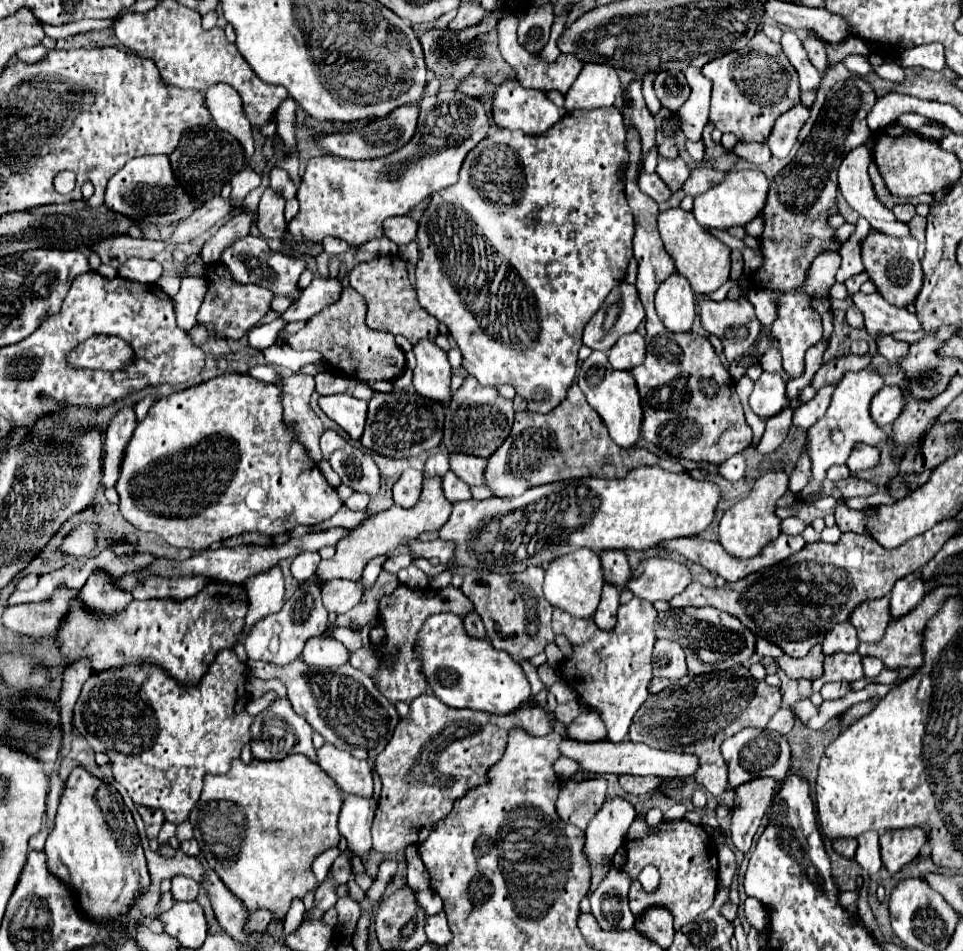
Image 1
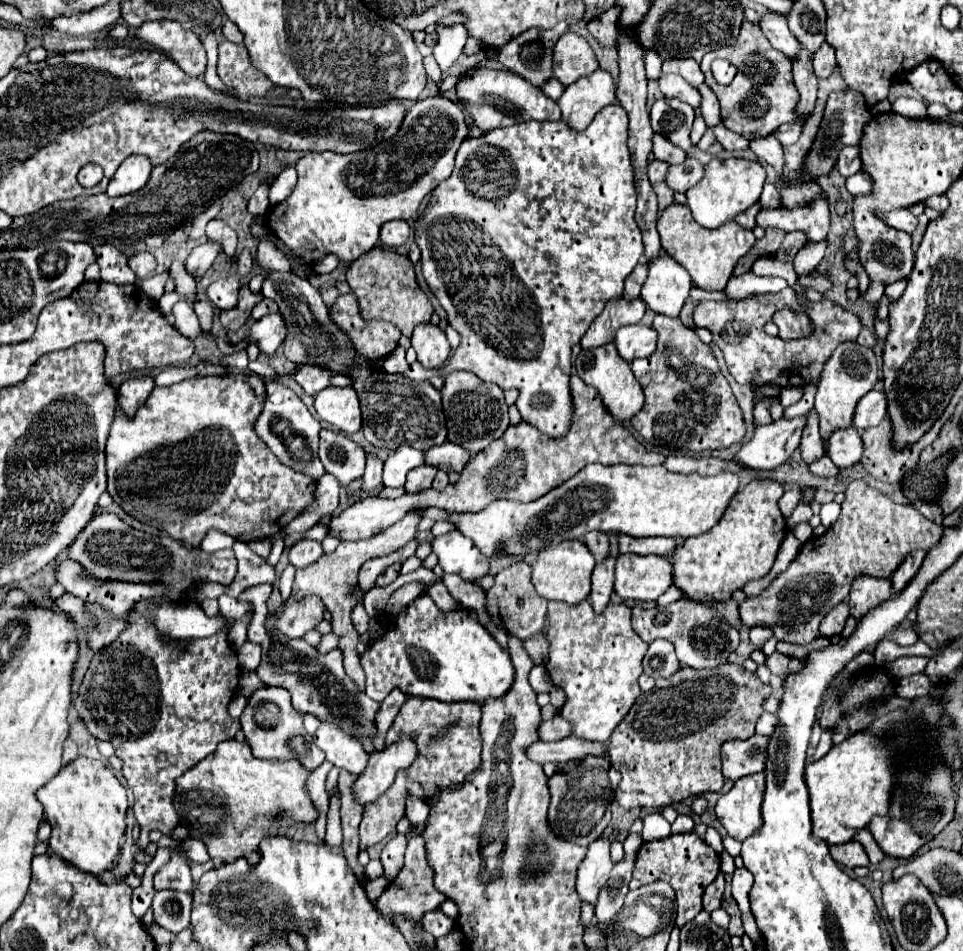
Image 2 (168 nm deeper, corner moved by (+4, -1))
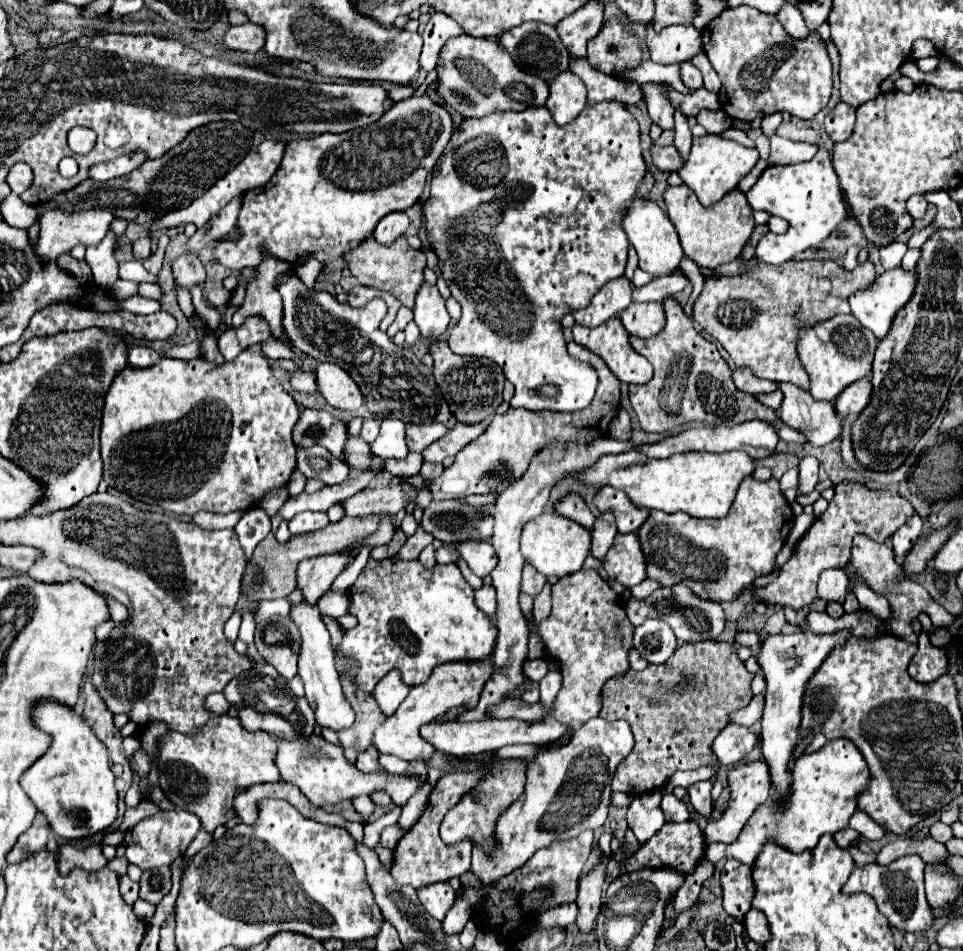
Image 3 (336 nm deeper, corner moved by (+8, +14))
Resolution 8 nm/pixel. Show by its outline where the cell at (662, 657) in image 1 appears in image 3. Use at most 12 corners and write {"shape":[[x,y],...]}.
{"shape":[[665,621],[635,627],[633,647],[647,663],[663,663],[677,647]]}

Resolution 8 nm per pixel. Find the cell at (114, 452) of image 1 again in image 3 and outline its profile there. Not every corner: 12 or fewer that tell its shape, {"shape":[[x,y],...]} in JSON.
{"shape":[[137,345],[129,351],[129,367],[149,369],[161,355]]}

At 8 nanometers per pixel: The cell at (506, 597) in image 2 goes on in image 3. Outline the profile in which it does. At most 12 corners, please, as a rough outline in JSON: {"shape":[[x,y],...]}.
{"shape":[[525,563],[521,593],[535,597],[545,577]]}

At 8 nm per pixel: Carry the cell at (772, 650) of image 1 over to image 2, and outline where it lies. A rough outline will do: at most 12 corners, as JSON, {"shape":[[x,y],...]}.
{"shape":[[751,628],[751,642],[761,648],[773,634],[769,628]]}

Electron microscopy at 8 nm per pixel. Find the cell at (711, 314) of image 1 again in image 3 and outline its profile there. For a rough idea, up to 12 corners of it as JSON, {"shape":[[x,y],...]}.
{"shape":[[873,263],[705,281],[693,321],[739,369],[809,391],[797,327],[849,313]]}

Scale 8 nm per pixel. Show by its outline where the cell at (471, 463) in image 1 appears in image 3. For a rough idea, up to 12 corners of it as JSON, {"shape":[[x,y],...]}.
{"shape":[[441,423],[407,425],[407,445],[421,451],[449,429]]}

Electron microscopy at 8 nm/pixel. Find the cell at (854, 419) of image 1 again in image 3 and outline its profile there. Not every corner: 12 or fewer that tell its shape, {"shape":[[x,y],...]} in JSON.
{"shape":[[853,315],[799,331],[815,401],[871,373],[877,337]]}

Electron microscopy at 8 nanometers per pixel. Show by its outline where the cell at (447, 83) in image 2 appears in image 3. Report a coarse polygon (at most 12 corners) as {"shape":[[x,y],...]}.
{"shape":[[397,85],[388,91],[394,102],[411,97],[411,86]]}

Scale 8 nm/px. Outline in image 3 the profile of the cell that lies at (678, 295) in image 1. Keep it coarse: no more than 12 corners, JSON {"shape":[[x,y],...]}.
{"shape":[[635,197],[623,221],[639,269],[679,271],[683,249],[667,213]]}

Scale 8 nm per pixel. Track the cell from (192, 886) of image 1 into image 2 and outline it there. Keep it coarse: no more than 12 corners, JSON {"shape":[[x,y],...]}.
{"shape":[[171,846],[171,858],[161,866],[155,890],[193,888],[191,860]]}

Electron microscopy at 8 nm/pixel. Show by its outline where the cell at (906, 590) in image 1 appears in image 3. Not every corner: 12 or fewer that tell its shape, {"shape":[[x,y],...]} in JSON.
{"shape":[[919,515],[891,537],[895,557],[907,555],[921,533]]}

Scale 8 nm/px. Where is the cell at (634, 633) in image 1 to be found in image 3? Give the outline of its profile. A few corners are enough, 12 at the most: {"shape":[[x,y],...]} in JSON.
{"shape":[[595,569],[551,587],[539,625],[563,687],[551,715],[599,715],[635,627]]}

